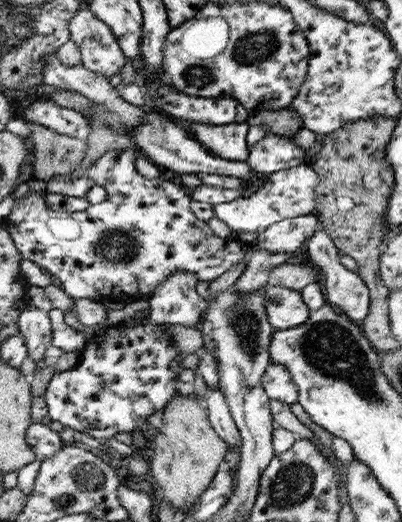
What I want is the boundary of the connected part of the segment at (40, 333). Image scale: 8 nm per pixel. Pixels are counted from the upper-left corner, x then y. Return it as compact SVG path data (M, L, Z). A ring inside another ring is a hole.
M30 304L22 315L21 324L22 333L25 334L30 349L30 357L38 362L44 358L44 353L51 344L52 321L49 312Z

